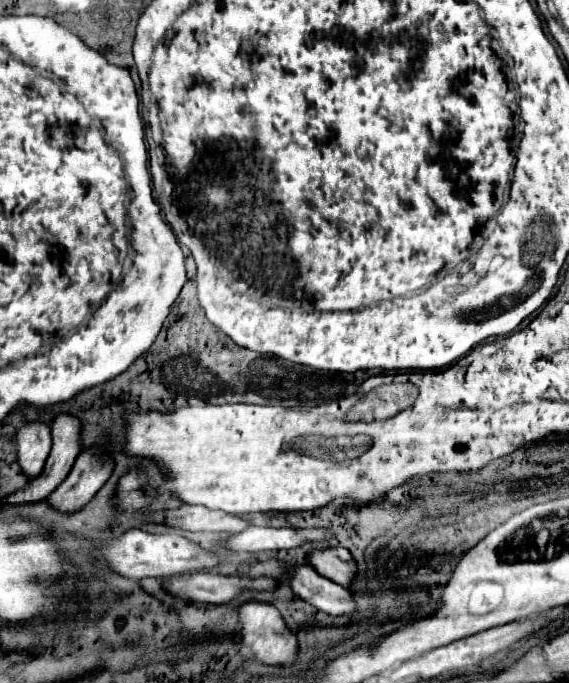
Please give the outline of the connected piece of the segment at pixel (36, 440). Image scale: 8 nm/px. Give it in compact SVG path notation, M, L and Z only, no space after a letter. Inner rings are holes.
M27 423L19 429L17 463L29 479L41 475L49 451L51 451L51 431L45 423Z

